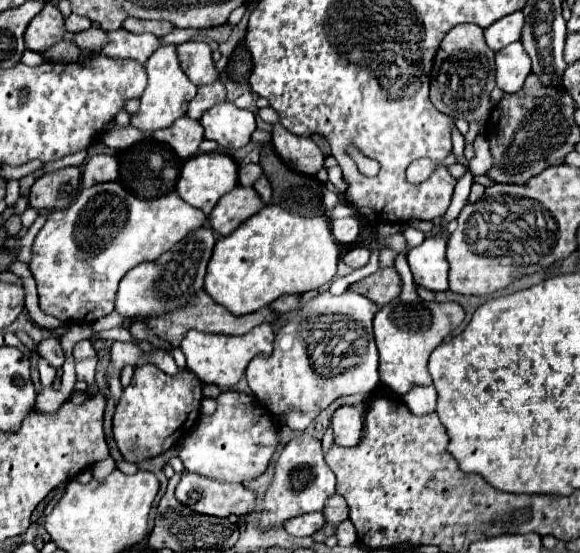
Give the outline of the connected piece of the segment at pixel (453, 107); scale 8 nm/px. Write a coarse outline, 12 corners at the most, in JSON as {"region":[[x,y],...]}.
{"region":[[457,24],[431,70],[431,102],[467,122],[487,118],[495,52],[483,28]]}

